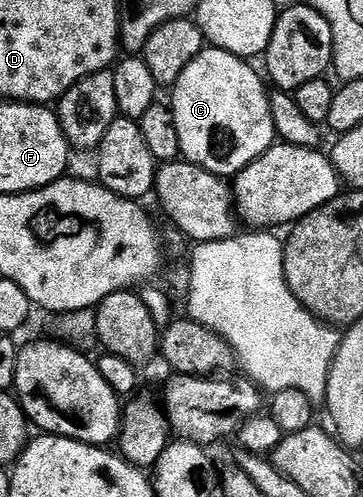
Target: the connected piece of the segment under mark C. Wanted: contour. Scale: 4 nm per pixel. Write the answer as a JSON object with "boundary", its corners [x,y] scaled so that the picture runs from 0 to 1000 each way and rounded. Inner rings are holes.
{"boundary":[[[567,95],[501,143],[490,167],[471,173],[468,217],[490,256],[490,288],[504,322],[556,336],[620,360],[647,358],[689,328],[700,328],[736,300],[749,298],[766,270],[749,237],[741,181],[727,181],[716,155],[691,139],[686,125],[609,99]]]}

